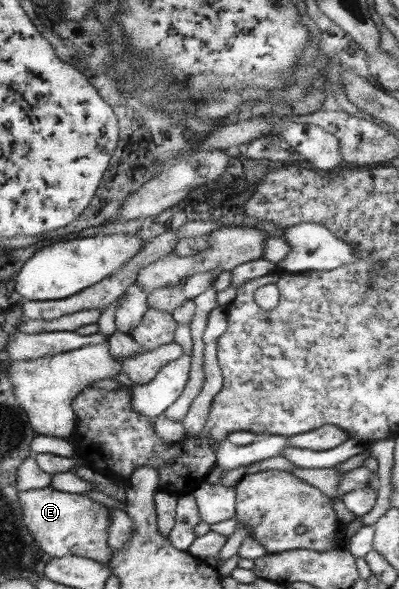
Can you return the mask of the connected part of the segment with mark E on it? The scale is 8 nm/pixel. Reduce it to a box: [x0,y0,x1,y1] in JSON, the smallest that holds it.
[18,487,112,563]

